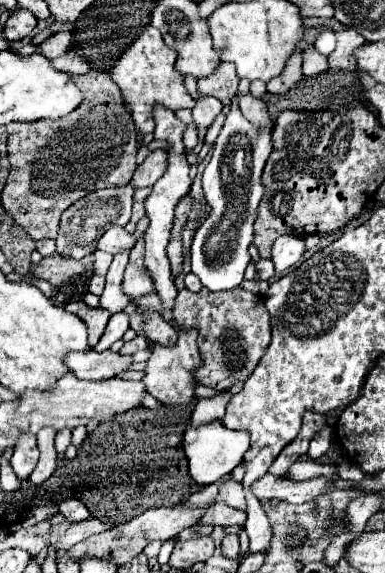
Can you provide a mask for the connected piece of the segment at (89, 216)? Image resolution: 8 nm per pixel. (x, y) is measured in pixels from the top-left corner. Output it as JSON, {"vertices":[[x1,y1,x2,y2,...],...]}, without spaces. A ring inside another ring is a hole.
{"vertices":[[129,183,129,185,117,187,117,189,95,191,91,195,85,195,71,207,67,207,61,215,61,225,59,225,59,235,57,235,57,253,61,257,69,257,69,259,83,259,85,255,93,253,97,249,99,239,103,237,103,233,109,227,127,225,127,221,131,219,133,193,135,193,135,187]]}

